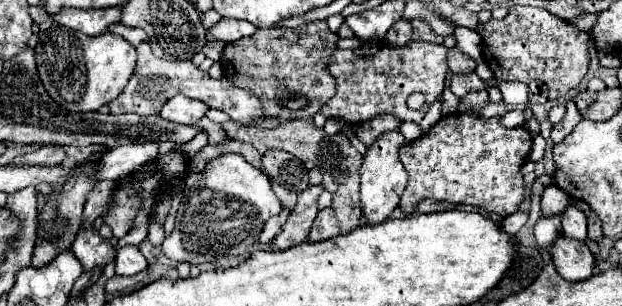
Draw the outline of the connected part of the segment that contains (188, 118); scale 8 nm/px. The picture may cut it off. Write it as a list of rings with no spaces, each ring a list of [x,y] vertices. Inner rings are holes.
[[[174,95],[160,111],[160,115],[168,121],[182,123],[182,125],[196,125],[210,107],[204,101],[188,99],[182,95]]]

